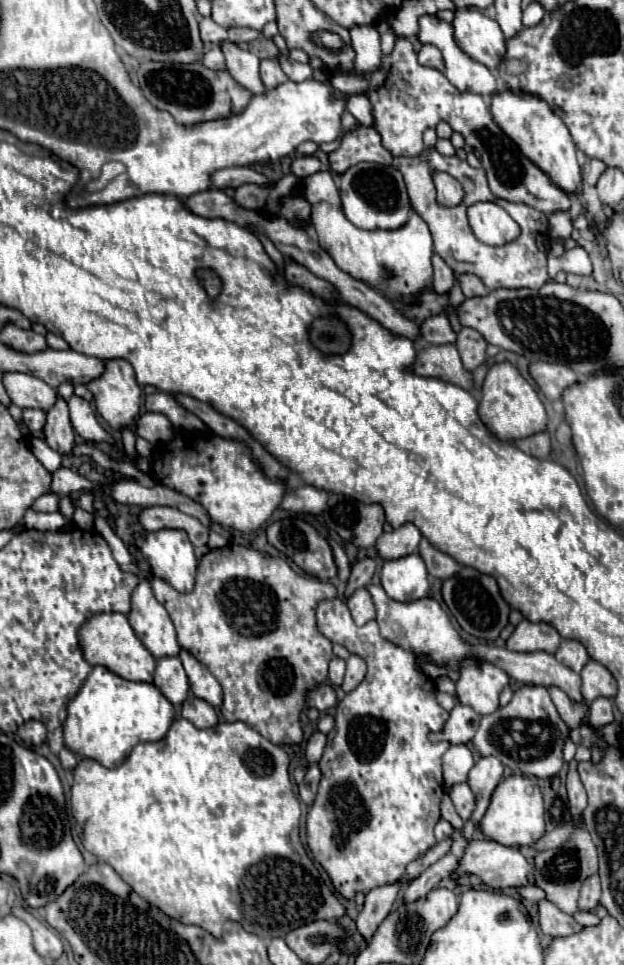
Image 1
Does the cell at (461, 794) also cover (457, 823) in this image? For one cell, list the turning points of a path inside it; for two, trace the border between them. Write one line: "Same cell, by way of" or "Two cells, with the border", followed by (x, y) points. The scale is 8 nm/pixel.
Two cells, with the border (449, 794), (456, 808), (456, 812), (458, 812), (460, 818), (464, 820), (466, 825)

